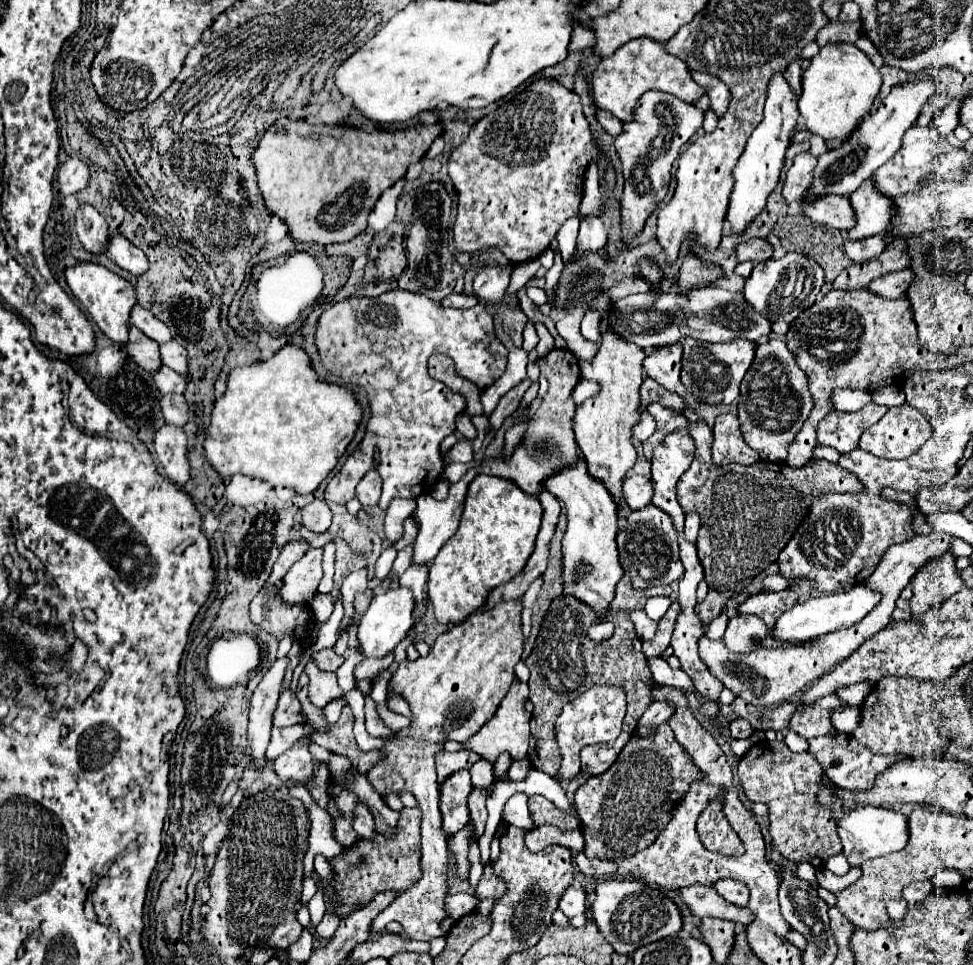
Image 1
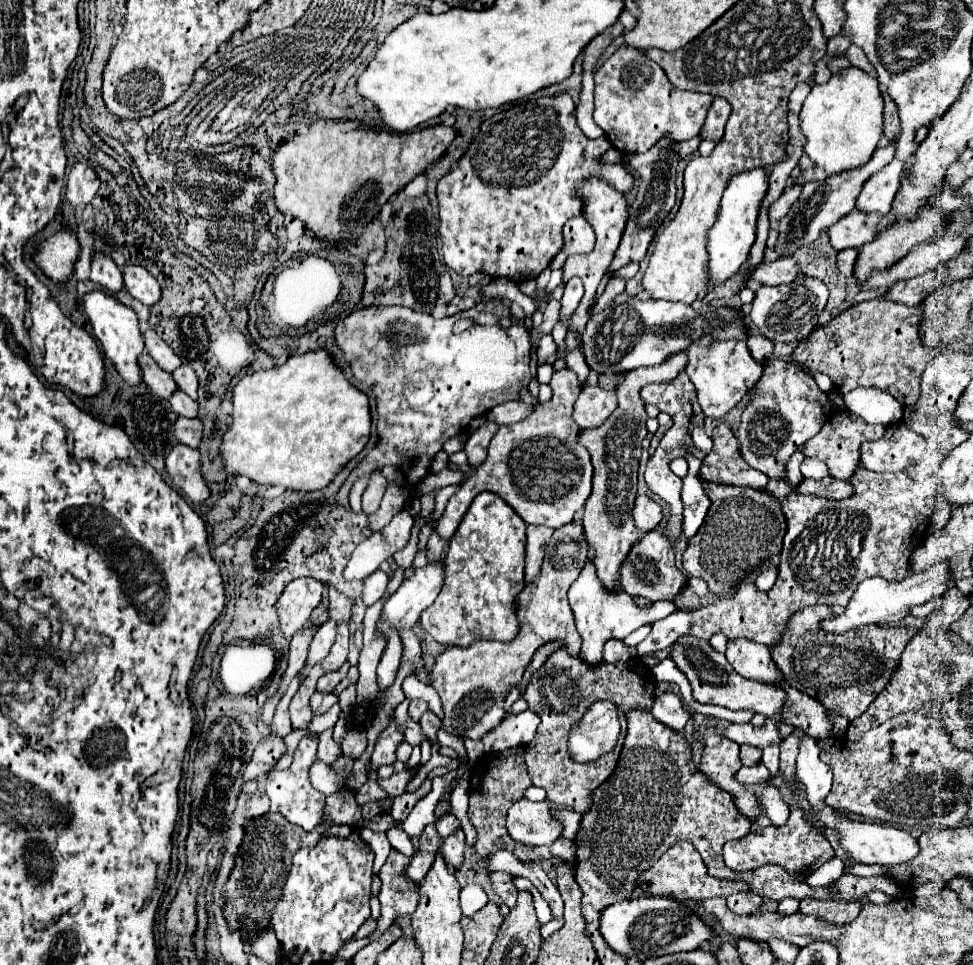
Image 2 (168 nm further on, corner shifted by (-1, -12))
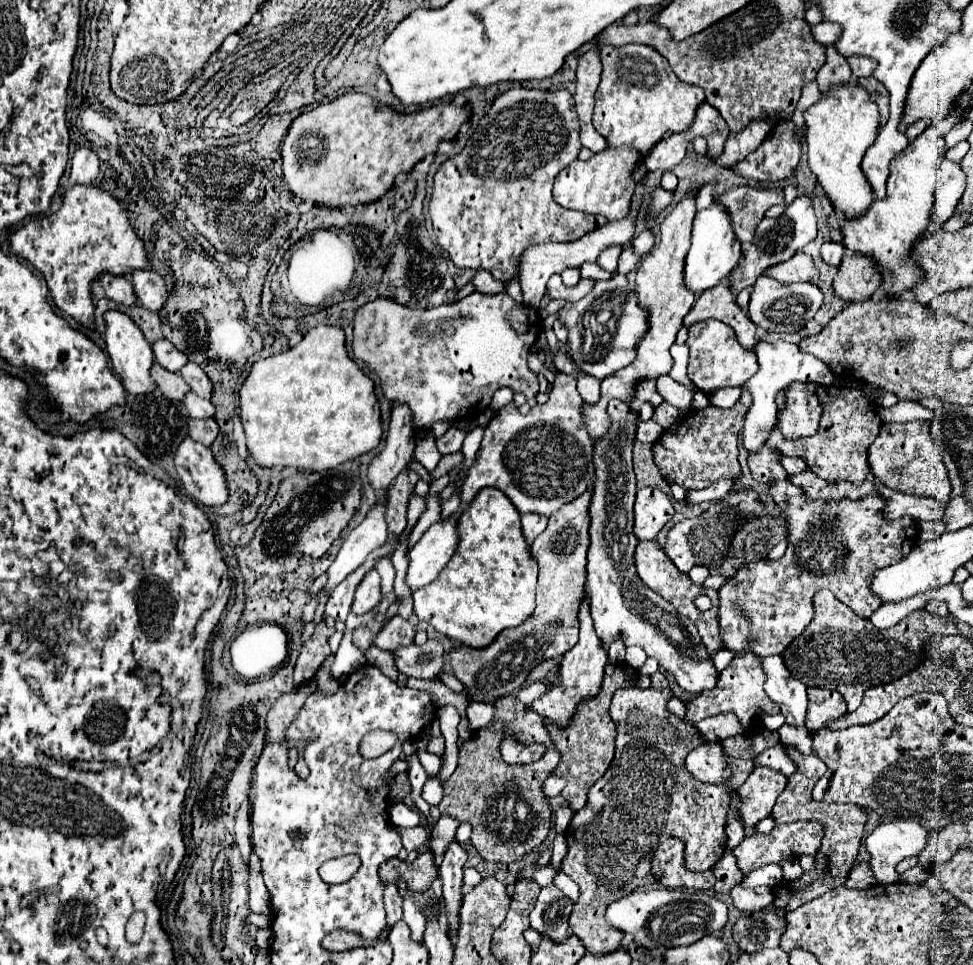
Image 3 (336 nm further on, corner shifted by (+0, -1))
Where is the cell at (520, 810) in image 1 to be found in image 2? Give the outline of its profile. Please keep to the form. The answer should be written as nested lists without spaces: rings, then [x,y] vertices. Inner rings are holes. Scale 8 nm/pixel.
[[[516,801],[508,811],[506,828],[510,837],[526,845],[550,845],[562,835],[562,823],[552,817],[546,801]]]

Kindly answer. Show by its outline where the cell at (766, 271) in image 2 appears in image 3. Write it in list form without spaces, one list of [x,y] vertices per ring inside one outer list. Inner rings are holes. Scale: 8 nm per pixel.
[[[797,252],[795,256],[791,256],[791,260],[767,268],[767,276],[777,278],[781,282],[813,282],[819,272],[813,266],[811,256]]]

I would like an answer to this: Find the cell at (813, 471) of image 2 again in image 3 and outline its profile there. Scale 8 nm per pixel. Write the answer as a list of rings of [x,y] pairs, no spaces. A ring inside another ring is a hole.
[[[785,456],[785,458],[781,460],[781,464],[783,464],[783,468],[787,470],[789,476],[807,470],[807,462],[805,462],[803,458],[791,458],[791,456]]]

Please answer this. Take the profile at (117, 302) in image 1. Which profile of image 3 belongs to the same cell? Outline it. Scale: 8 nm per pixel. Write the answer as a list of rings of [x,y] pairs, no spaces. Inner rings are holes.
[[[109,310],[109,312],[105,312],[103,318],[105,318],[103,340],[107,344],[107,354],[111,358],[113,370],[121,378],[125,390],[131,394],[151,392],[155,388],[155,382],[149,376],[149,368],[153,364],[153,350],[151,350],[151,344],[147,342],[147,338],[143,336],[141,328],[125,312],[119,312],[119,310]]]

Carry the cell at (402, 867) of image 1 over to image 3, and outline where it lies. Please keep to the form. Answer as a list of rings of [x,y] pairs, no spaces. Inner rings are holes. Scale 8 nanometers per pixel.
[[[441,816],[435,826],[433,826],[433,832],[431,832],[431,838],[429,838],[429,848],[431,848],[431,854],[435,858],[435,862],[441,860],[441,856],[445,854],[447,846],[455,840],[455,830],[457,830],[459,822],[451,816]]]

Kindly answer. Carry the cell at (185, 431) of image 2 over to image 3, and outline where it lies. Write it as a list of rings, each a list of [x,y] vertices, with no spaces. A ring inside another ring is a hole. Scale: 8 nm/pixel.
[[[191,418],[187,426],[189,426],[189,436],[193,440],[205,444],[205,446],[211,446],[211,442],[217,438],[217,432],[219,432],[217,422],[213,418],[211,420],[195,420],[195,418]]]

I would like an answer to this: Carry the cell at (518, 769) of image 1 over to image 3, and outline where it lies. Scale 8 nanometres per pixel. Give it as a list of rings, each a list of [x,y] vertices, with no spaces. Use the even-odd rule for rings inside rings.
[[[547,778],[545,784],[543,784],[543,790],[545,790],[545,794],[551,798],[551,796],[559,796],[559,792],[561,792],[563,786],[565,786],[565,780],[561,780],[561,778]],[[551,780],[557,780],[557,782],[553,784]]]

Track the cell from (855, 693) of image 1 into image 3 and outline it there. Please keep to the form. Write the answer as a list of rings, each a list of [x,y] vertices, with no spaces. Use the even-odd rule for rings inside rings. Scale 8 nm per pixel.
[[[819,590],[815,594],[813,610],[815,618],[803,630],[803,634],[787,646],[783,660],[787,670],[805,686],[837,690],[845,698],[849,712],[859,708],[865,690],[893,682],[911,672],[913,666],[917,668],[923,660],[923,638],[929,632],[941,636],[941,628],[945,628],[945,634],[957,634],[957,626],[949,618],[935,616],[925,608],[911,612],[899,624],[881,632],[869,618],[855,616],[851,608],[843,606],[829,590]]]

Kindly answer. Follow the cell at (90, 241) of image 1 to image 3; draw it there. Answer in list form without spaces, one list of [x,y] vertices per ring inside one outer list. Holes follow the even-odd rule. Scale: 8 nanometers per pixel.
[[[103,274],[103,276],[99,276],[99,284],[103,286],[105,296],[115,300],[117,304],[125,304],[125,306],[135,304],[133,286],[125,276],[107,276],[107,274]]]

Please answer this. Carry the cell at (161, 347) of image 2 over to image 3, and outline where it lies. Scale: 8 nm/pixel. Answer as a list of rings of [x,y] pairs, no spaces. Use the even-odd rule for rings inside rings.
[[[165,338],[153,342],[153,354],[155,360],[169,372],[179,372],[179,368],[187,362],[187,356],[183,356],[183,352],[179,352],[177,348],[173,348],[173,344]]]

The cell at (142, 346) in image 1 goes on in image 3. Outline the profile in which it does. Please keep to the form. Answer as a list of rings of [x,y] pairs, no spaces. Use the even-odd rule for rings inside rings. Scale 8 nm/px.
[[[157,360],[151,366],[151,378],[155,380],[155,384],[163,392],[163,396],[167,396],[169,400],[183,400],[185,392],[189,392],[189,386],[181,378],[181,374],[167,372],[165,368],[161,368],[161,364]]]

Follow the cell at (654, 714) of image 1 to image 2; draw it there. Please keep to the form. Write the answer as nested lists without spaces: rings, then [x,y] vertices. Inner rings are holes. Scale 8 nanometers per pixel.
[[[666,691],[664,695],[658,695],[654,699],[654,705],[652,705],[652,715],[664,723],[666,727],[674,729],[674,731],[682,731],[684,725],[688,723],[690,719],[690,713],[684,709],[682,701],[678,695]]]

